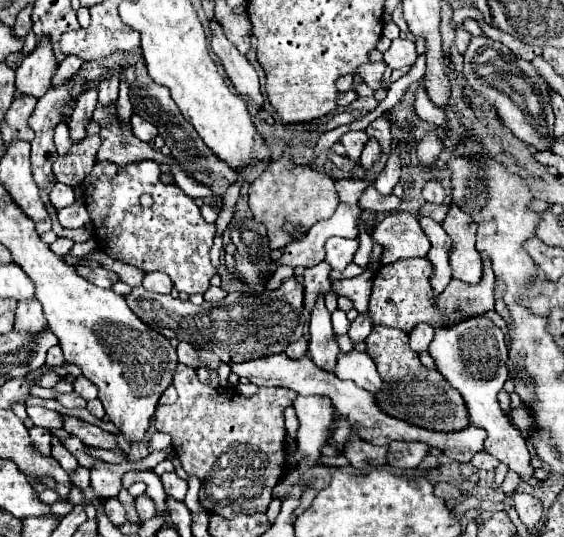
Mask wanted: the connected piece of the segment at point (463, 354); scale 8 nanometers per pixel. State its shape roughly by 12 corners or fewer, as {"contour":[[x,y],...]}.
{"contour":[[486,315],[434,327],[428,353],[488,431],[486,451],[528,485],[524,435],[496,399],[508,377]]}

